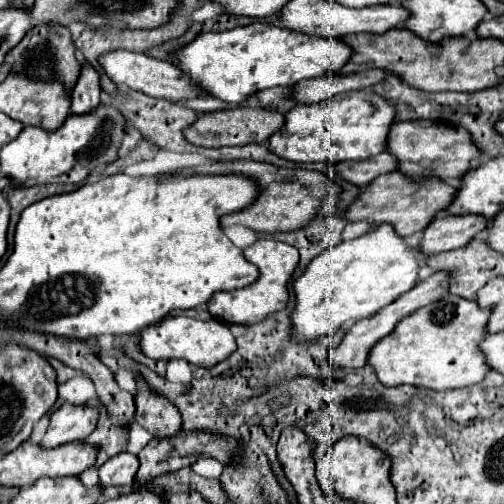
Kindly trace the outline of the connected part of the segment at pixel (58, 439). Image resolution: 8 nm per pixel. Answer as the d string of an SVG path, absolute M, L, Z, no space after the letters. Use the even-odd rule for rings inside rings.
M63 402L61 408L57 408L51 414L51 424L41 444L53 448L65 442L81 442L95 430L97 422L99 422L99 408Z

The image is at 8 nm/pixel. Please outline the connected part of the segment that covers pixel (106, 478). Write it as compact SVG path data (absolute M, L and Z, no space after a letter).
M121 452L113 458L109 458L101 468L99 468L99 478L105 488L117 486L117 484L127 484L131 486L135 480L135 472L139 468L139 460L135 454Z

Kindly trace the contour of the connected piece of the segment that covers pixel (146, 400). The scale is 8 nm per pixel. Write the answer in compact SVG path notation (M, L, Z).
M135 374L135 422L153 436L171 436L181 430L181 412L163 394L155 392L141 374Z

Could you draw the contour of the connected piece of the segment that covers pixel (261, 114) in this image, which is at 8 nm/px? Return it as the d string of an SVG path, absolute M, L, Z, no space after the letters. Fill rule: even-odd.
M239 106L239 108L201 114L201 118L197 118L197 122L189 126L189 130L185 130L185 138L195 146L207 146L207 148L261 144L269 140L269 134L279 132L283 124L285 124L285 116L281 116L279 112L271 112L259 106Z

